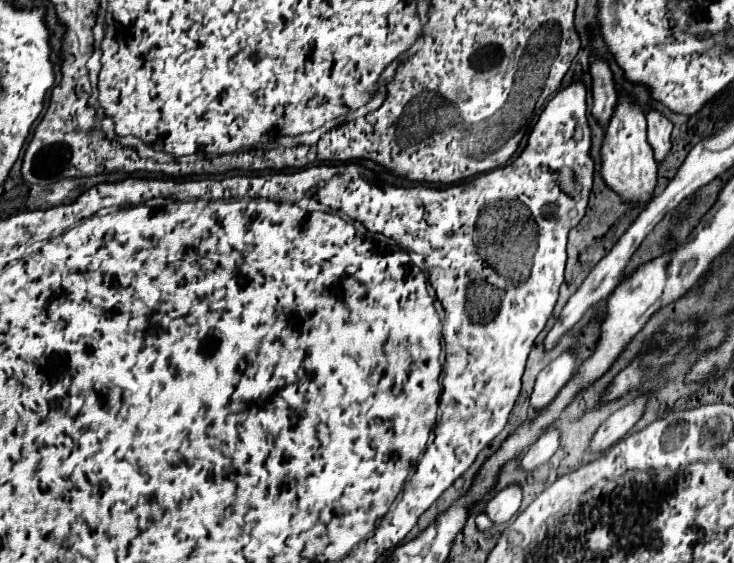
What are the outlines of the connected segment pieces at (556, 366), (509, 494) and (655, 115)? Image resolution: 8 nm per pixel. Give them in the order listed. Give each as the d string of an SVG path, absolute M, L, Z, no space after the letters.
M562 352L556 360L552 360L536 378L534 392L530 396L530 406L534 410L540 410L552 402L554 394L570 380L570 376L576 370L576 354L574 352Z
M518 482L500 490L486 506L486 514L494 524L506 524L518 512L522 504L522 488Z
M648 112L646 114L648 120L648 144L654 150L654 158L658 164L664 162L664 158L670 152L670 132L672 132L672 124L666 116L662 116L660 112Z

